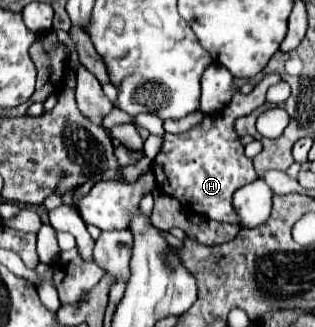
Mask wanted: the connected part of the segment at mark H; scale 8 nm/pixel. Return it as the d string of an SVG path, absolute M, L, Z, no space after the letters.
M264 79L252 89L250 95L237 91L222 111L204 115L200 125L184 133L164 133L164 143L152 167L158 189L164 195L178 199L182 209L188 213L196 213L204 219L214 219L220 223L238 225L238 217L232 207L232 195L238 187L258 179L258 175L252 167L252 161L244 155L244 147L238 143L234 121L258 109L264 103L268 87L274 83L278 83L278 79Z

